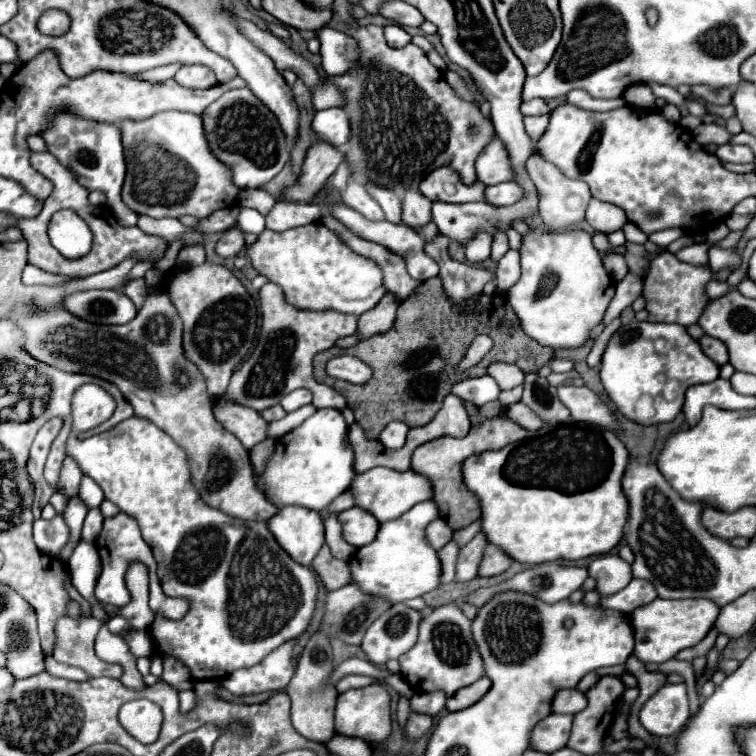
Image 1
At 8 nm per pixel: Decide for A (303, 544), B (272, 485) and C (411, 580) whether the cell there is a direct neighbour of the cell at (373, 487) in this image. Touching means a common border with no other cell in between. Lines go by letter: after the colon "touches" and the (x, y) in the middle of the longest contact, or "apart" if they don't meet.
A: apart
B: touches (350, 482)
C: touches (405, 512)

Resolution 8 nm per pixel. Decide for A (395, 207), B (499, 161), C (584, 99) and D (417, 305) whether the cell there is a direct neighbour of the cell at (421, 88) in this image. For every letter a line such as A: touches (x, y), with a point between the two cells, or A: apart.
A: touches (383, 186)
B: touches (478, 156)
C: apart
D: apart

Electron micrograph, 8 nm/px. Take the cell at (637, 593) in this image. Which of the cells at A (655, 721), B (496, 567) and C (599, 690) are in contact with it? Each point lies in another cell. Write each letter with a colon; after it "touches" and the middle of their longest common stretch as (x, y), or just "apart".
A: apart
B: apart
C: apart

